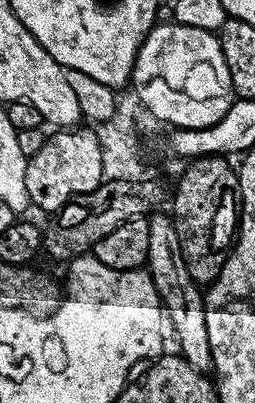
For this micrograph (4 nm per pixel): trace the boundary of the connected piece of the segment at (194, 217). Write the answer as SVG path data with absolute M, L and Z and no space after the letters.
M203 155L188 164L189 168L181 175L177 183L177 192L173 195L171 218L178 231L179 245L185 259L187 272L198 285L214 283L225 264L227 252L232 248L239 222L239 192L237 190L237 171L228 158L220 155Z

